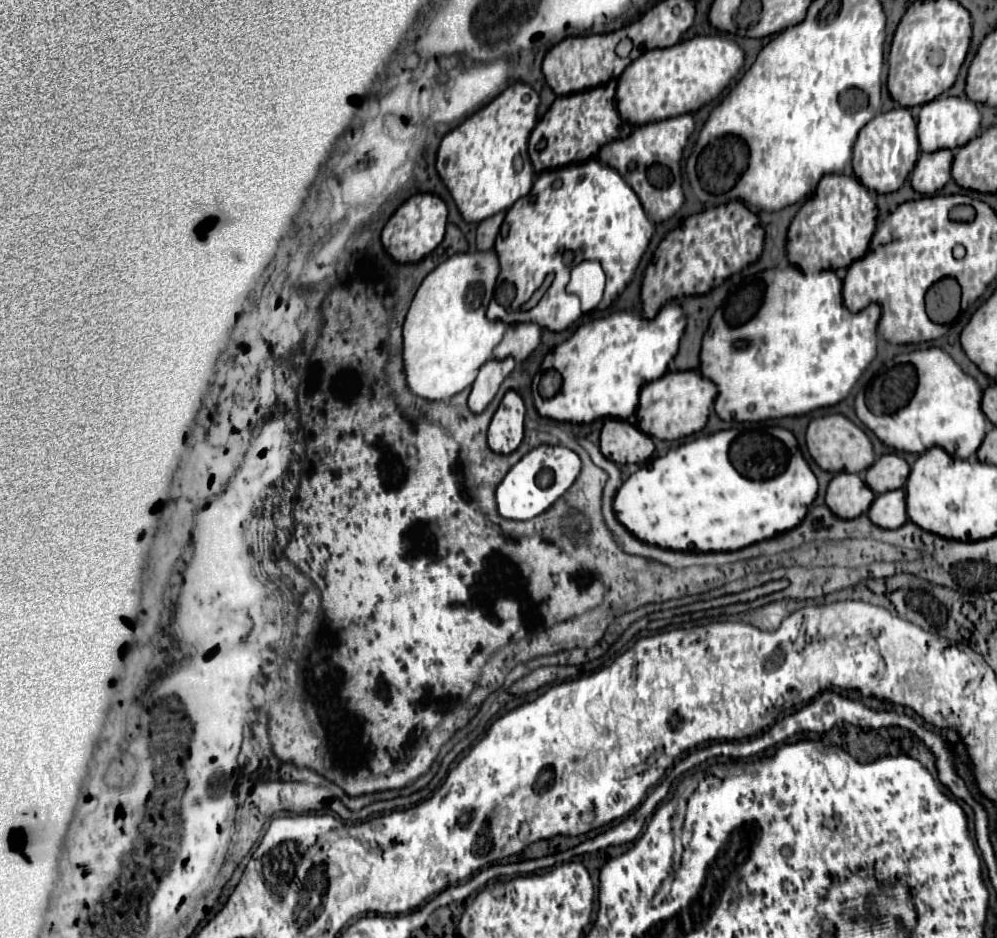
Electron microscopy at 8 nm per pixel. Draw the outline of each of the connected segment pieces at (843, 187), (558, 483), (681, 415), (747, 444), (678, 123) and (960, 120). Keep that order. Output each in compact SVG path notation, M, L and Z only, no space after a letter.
M825 176L815 194L801 206L787 232L787 258L801 272L847 268L865 256L877 226L877 206L855 176Z
M537 446L525 454L501 480L495 490L497 510L503 518L509 520L531 520L545 512L559 496L563 496L569 486L575 482L581 470L579 456L565 446Z
M667 372L659 380L645 384L639 396L637 424L639 428L661 440L679 440L693 432L699 432L709 416L709 406L717 396L717 386L711 380L705 380L701 374L689 372Z
M757 426L757 428L751 428L751 430L731 428L731 430L715 432L715 434L709 434L709 436L689 440L689 442L677 446L677 448L671 448L665 456L659 456L653 462L649 462L649 466L641 466L637 472L633 472L623 482L623 486L617 490L613 506L615 506L617 520L641 542L647 542L647 544L653 544L653 546L659 546L659 548L665 548L665 550L679 550L679 552L733 552L733 550L747 548L751 544L757 544L761 540L773 538L781 532L787 532L787 530L793 530L795 526L799 526L801 520L805 518L809 506L813 504L815 496L817 496L817 478L811 472L811 468L807 466L803 454L799 452L795 436L781 426Z
M681 114L675 118L639 126L629 138L613 140L605 144L605 148L601 148L599 152L599 160L621 172L623 180L637 192L651 222L669 220L683 204L679 160L691 132L693 132L691 114Z
M947 96L947 98L937 98L929 104L923 104L919 112L919 120L917 120L917 134L919 134L921 150L937 152L941 148L953 150L953 148L965 146L971 138L975 138L979 130L979 120L981 120L981 114L977 110L977 104L967 98Z

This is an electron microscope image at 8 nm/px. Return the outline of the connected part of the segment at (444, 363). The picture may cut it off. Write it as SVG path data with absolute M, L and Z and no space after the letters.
M489 250L453 254L423 278L403 322L403 372L413 394L427 400L451 398L469 388L475 382L479 368L493 358L493 348L501 342L507 328L501 320L491 322L485 316L487 304L493 298L497 276L499 260L495 256L495 250Z

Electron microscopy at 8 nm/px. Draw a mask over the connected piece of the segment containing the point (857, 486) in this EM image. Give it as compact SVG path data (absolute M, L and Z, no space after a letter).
M841 472L829 482L825 498L829 510L845 520L865 514L873 500L873 490L859 478L859 474L849 472Z

